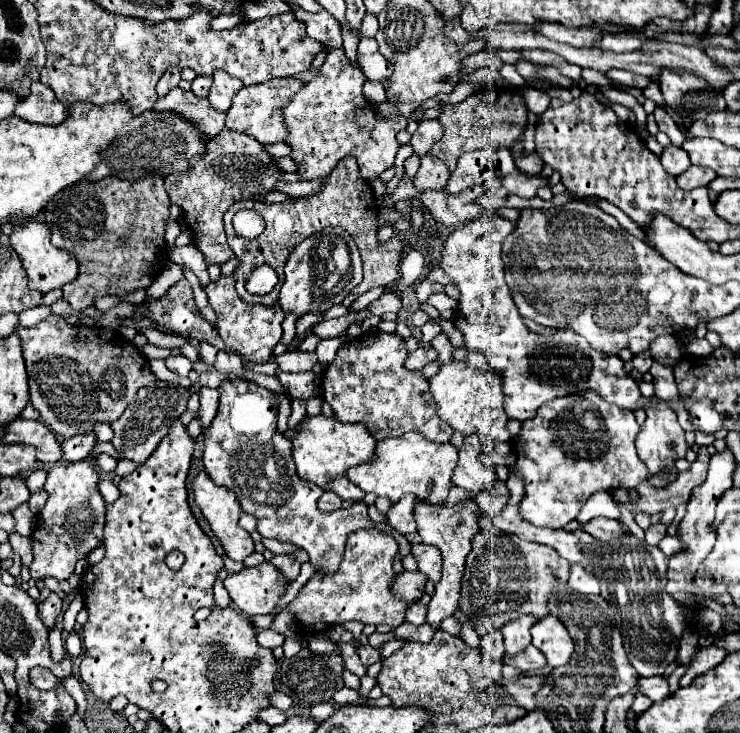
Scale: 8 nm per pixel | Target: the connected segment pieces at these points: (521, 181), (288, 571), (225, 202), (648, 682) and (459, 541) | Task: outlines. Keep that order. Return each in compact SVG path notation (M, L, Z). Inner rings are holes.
M513 172L503 176L503 186L519 198L535 198L537 190L549 186L549 176L529 176L523 172Z
M285 554L275 556L275 558L271 560L271 564L285 576L287 582L293 582L293 580L299 576L299 568L301 568L301 564L295 562L295 560L291 560L291 558L285 556Z
M225 128L217 138L207 142L203 156L189 162L189 170L165 178L165 188L171 204L183 210L183 220L193 234L193 244L199 248L207 264L225 264L231 258L227 234L223 230L223 214L237 200L247 200L251 194L273 190L279 180L279 168L255 138Z
M651 676L651 678L641 678L639 680L639 690L645 692L653 702L661 702L671 696L669 682L663 676Z
M467 498L455 506L447 506L445 502L433 504L429 500L417 500L415 502L415 524L417 524L417 534L423 538L423 542L437 546L443 556L441 580L435 586L435 594L431 598L429 612L427 612L427 622L437 630L441 620L451 616L459 608L459 588L461 588L461 578L465 570L465 558L471 552L473 536L481 530L479 506L475 504L473 498Z

